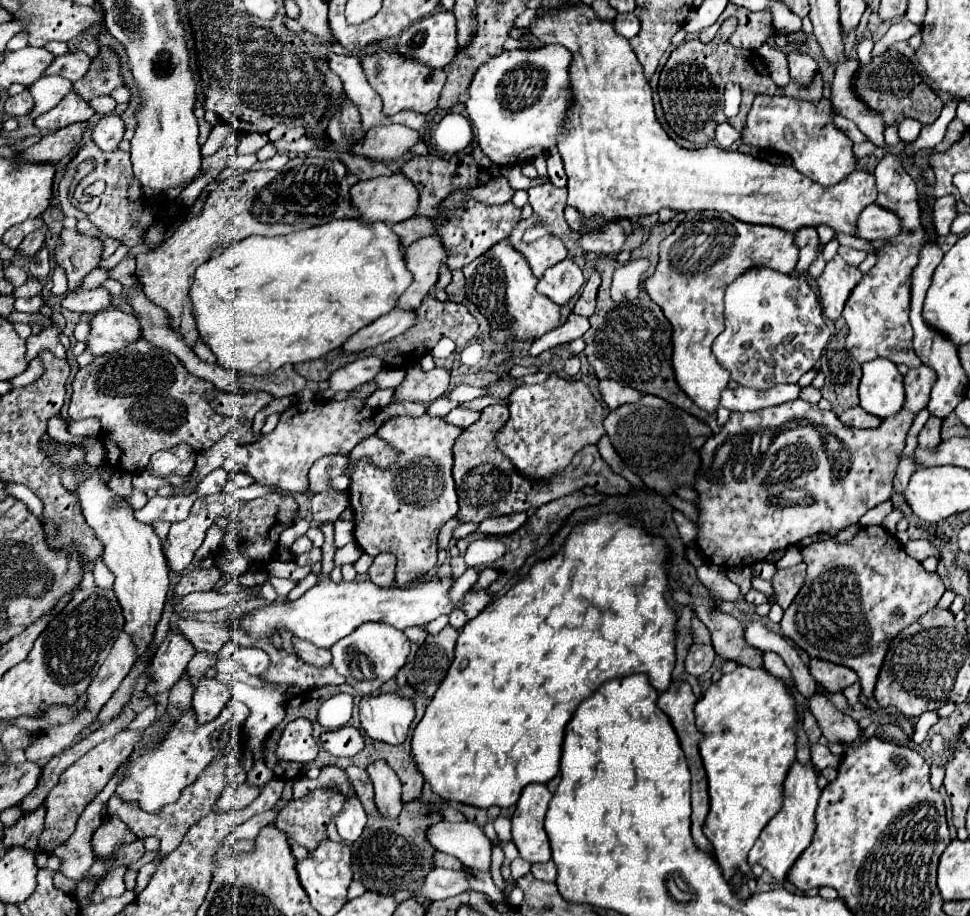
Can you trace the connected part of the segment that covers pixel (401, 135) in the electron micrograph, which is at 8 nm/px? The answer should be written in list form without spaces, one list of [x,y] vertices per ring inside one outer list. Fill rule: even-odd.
[[[386,125],[370,129],[364,139],[350,147],[350,151],[372,161],[394,161],[408,155],[418,141],[418,131],[408,129],[406,125]]]

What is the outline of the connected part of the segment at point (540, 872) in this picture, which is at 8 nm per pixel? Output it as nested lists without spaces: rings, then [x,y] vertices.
[[[552,861],[548,863],[536,863],[532,865],[532,875],[536,879],[542,879],[542,881],[556,881],[556,865]]]

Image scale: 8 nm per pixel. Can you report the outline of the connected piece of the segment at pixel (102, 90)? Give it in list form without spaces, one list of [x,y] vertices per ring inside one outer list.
[[[100,47],[96,59],[92,59],[88,73],[82,81],[74,83],[74,91],[86,101],[98,95],[110,95],[116,87],[126,85],[120,71],[120,57],[112,47]]]

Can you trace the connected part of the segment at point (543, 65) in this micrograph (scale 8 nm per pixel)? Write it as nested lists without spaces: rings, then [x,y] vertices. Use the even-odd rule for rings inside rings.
[[[544,45],[538,49],[512,49],[484,63],[470,85],[466,111],[468,119],[476,127],[478,145],[494,165],[522,165],[530,163],[538,153],[544,153],[556,145],[560,133],[564,133],[568,123],[568,105],[572,105],[572,85],[568,81],[568,65],[572,63],[572,53],[562,45]]]

